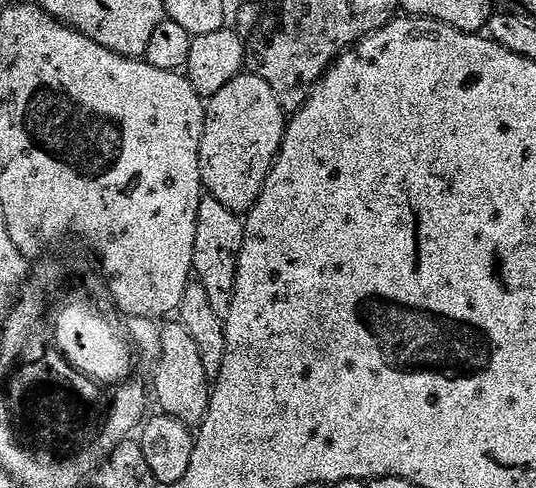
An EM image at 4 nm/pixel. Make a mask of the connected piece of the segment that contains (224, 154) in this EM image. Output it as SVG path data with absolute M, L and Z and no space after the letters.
M241 72L223 91L208 98L201 140L201 179L208 196L238 215L248 214L281 152L287 114L275 91L263 79Z

